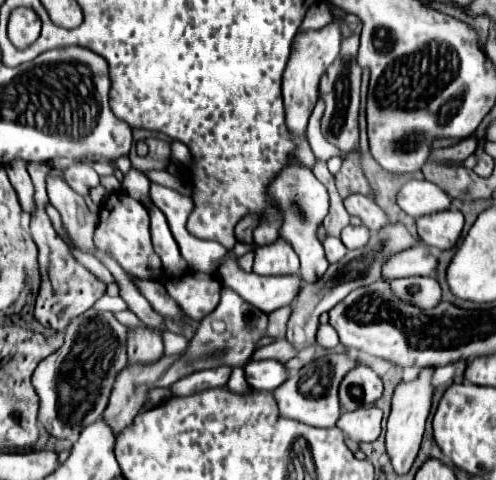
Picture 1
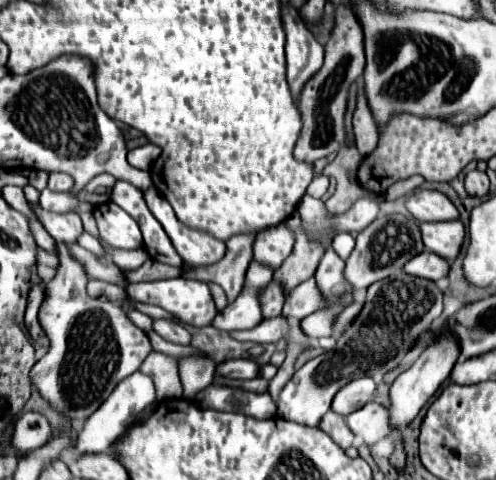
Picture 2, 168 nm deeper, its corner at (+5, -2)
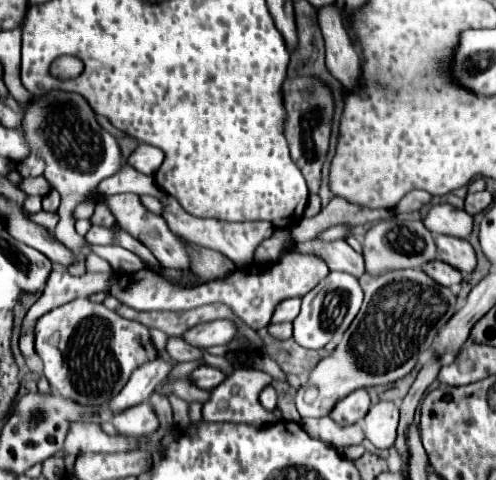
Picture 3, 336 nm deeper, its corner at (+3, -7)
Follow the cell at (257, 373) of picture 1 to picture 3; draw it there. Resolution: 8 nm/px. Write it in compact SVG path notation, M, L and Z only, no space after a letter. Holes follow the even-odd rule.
M201 365L201 367L197 367L197 369L189 375L189 379L191 379L191 383L195 383L197 387L211 391L211 389L215 389L219 383L223 383L225 375L223 375L219 369L215 369L215 367Z

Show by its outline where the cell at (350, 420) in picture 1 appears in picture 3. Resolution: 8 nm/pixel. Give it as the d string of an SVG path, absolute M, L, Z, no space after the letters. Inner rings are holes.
M379 401L377 405L371 405L369 413L363 419L363 427L365 437L377 449L389 449L397 439L399 407L391 401Z

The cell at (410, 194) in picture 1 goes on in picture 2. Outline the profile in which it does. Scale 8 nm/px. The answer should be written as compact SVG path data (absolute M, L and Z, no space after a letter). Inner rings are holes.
M417 190L407 196L405 206L419 222L441 222L459 218L459 212L451 204L451 200L437 190Z

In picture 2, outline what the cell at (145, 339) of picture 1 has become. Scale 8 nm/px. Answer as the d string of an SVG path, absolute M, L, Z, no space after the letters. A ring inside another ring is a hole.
M151 350L145 362L141 364L139 372L145 372L151 376L155 382L157 390L157 400L171 400L171 398L181 398L183 388L179 382L179 372L177 372L177 360L173 356L167 356L163 352Z

